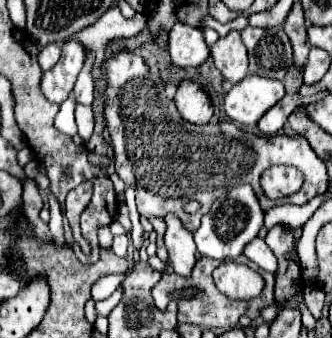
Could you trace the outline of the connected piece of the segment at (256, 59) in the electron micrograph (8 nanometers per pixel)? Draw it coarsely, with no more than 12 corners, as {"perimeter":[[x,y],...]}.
{"perimeter":[[282,27],[242,31],[250,73],[284,79],[292,47]]}

